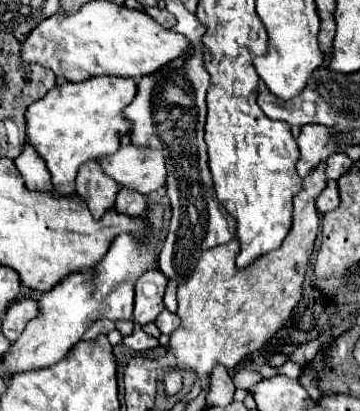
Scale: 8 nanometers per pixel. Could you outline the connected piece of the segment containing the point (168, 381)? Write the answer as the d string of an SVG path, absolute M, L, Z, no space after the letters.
M170 371L170 373L163 378L163 383L166 385L166 393L168 393L168 395L174 395L174 393L178 393L180 387L182 387L182 377L180 377L178 371Z

